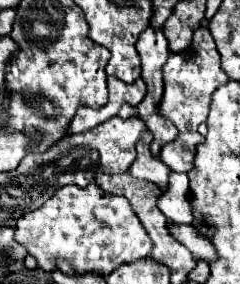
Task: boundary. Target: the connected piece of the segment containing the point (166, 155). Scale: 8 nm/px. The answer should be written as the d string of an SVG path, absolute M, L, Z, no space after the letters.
M197 131L193 133L179 133L175 137L175 141L167 143L161 151L161 159L163 163L171 169L171 171L191 171L193 169L193 161L195 161L195 147L199 143L203 143L205 137L199 135Z

